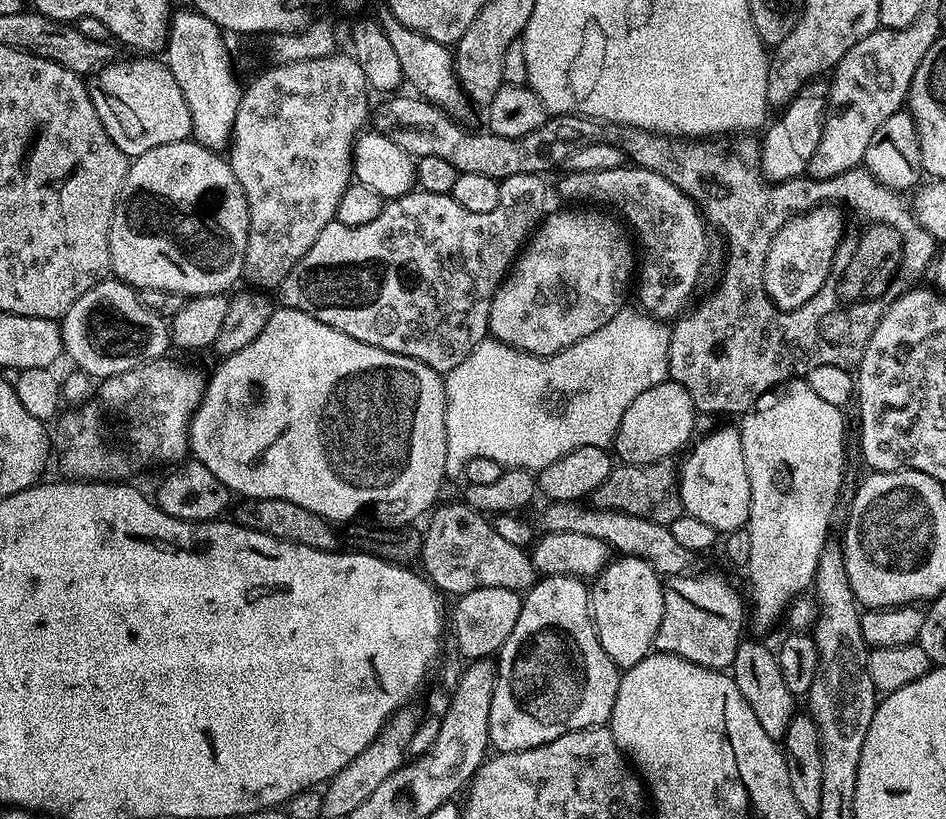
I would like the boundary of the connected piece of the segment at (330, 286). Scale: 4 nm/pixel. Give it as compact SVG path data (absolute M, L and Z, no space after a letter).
M524 172L521 176L507 176L505 180L499 181L498 206L494 206L494 210L486 210L486 214L474 214L470 210L462 210L462 206L458 206L458 202L454 202L454 198L450 194L443 196L413 190L407 192L405 196L389 199L385 203L384 209L378 214L378 218L374 218L374 222L366 222L366 226L351 228L345 224L330 223L318 234L314 246L310 246L310 250L306 250L304 257L285 274L284 281L281 282L278 289L279 303L285 308L293 308L310 314L318 322L322 322L358 342L378 346L382 350L394 354L409 356L422 362L427 368L433 368L435 372L447 374L452 371L454 366L462 363L476 349L477 344L489 335L488 315L492 309L492 300L496 297L496 291L504 283L518 253L525 247L526 241L529 239L528 228L535 229L545 215L544 199L547 198L548 192L550 196L550 188L549 185L548 188L544 185L542 177L543 175L535 172Z

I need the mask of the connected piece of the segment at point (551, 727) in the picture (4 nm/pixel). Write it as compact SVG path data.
M548 574L537 579L527 589L518 622L514 622L514 630L510 630L498 653L496 685L490 702L491 747L500 752L521 752L542 746L567 732L603 725L612 715L617 683L617 665L602 650L596 636L589 585L567 574Z

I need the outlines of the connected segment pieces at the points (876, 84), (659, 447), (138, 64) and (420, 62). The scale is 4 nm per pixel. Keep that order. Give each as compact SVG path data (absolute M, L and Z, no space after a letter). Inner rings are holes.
M877 27L869 36L863 36L841 60L831 73L832 85L828 88L828 113L824 116L824 125L820 128L820 138L812 158L807 159L806 172L813 180L825 180L842 172L855 169L863 161L864 151L870 138L879 130L880 124L893 111L896 100L896 79L906 65L915 65L917 52L921 47L920 38L909 29Z
M665 382L654 386L642 394L638 394L638 398L634 398L634 402L630 402L630 406L626 406L626 414L622 414L614 437L614 449L616 448L617 452L615 455L617 457L620 455L624 464L653 464L656 460L675 457L675 452L684 443L687 445L693 439L692 427L695 426L696 419L698 419L696 405L693 404L690 394L682 385Z
M156 58L144 59L148 60L132 60L129 64L109 62L86 84L88 96L106 134L129 158L192 136L192 119L186 98L182 98L182 90L178 82L174 82L174 74L167 63L160 61L159 64Z
M381 19L379 25L386 34L386 38L390 38L390 46L394 46L395 52L398 53L398 62L402 62L402 74L405 81L409 85L412 83L417 88L415 91L423 99L451 117L457 124L461 126L471 125L468 123L472 120L473 105L466 97L454 71L453 53L445 45L427 39L420 32L406 28L396 20Z

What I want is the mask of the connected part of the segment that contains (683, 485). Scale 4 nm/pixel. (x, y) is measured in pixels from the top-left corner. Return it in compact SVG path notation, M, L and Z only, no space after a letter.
M732 427L698 440L691 445L692 453L684 460L688 469L682 472L678 480L678 500L684 503L683 511L697 516L720 534L743 529L748 523L750 510L750 482L739 431Z

